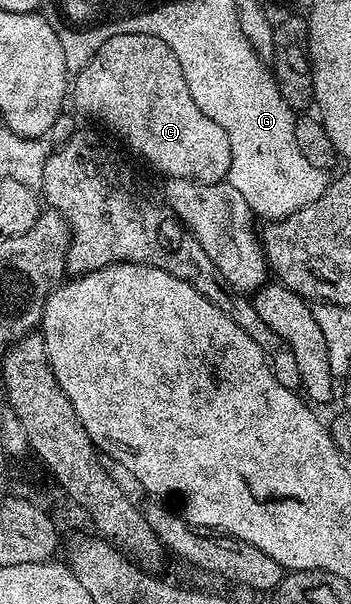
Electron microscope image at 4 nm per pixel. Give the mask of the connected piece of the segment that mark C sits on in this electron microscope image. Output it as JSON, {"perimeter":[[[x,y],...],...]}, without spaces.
{"perimeter":[[[150,34],[111,36],[111,40],[107,40],[107,44],[103,44],[99,48],[99,52],[95,52],[95,56],[91,56],[89,63],[82,70],[76,71],[71,82],[71,106],[74,106],[79,113],[86,114],[91,121],[106,126],[119,141],[126,142],[143,161],[150,162],[159,173],[165,174],[166,179],[189,178],[193,182],[223,182],[229,177],[233,157],[231,156],[231,144],[227,140],[227,132],[223,132],[223,128],[219,128],[219,124],[215,124],[215,120],[211,120],[209,116],[203,116],[203,112],[199,112],[199,106],[195,104],[195,98],[191,96],[191,88],[187,88],[187,76],[183,76],[183,64],[179,64],[179,56],[175,56],[175,52],[171,52],[171,48],[167,48],[167,44],[163,44],[163,40],[159,40],[159,36]]]}

